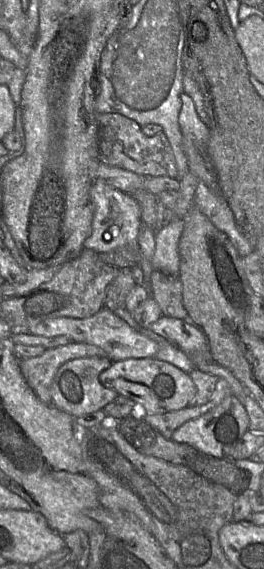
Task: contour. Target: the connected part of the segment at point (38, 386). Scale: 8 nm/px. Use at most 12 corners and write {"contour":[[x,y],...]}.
{"contour":[[71,342],[19,359],[26,382],[52,405],[51,385],[68,361],[107,358],[97,346]]}

